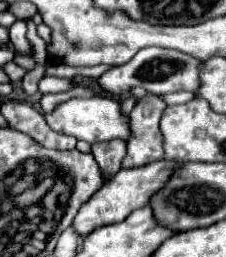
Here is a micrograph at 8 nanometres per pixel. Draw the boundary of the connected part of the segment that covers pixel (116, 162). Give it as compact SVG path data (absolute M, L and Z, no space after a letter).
M111 139L105 143L93 143L91 145L91 153L95 157L95 161L99 163L101 171L105 171L105 175L111 175L119 171L121 159L125 157L125 143L121 143L121 139Z

